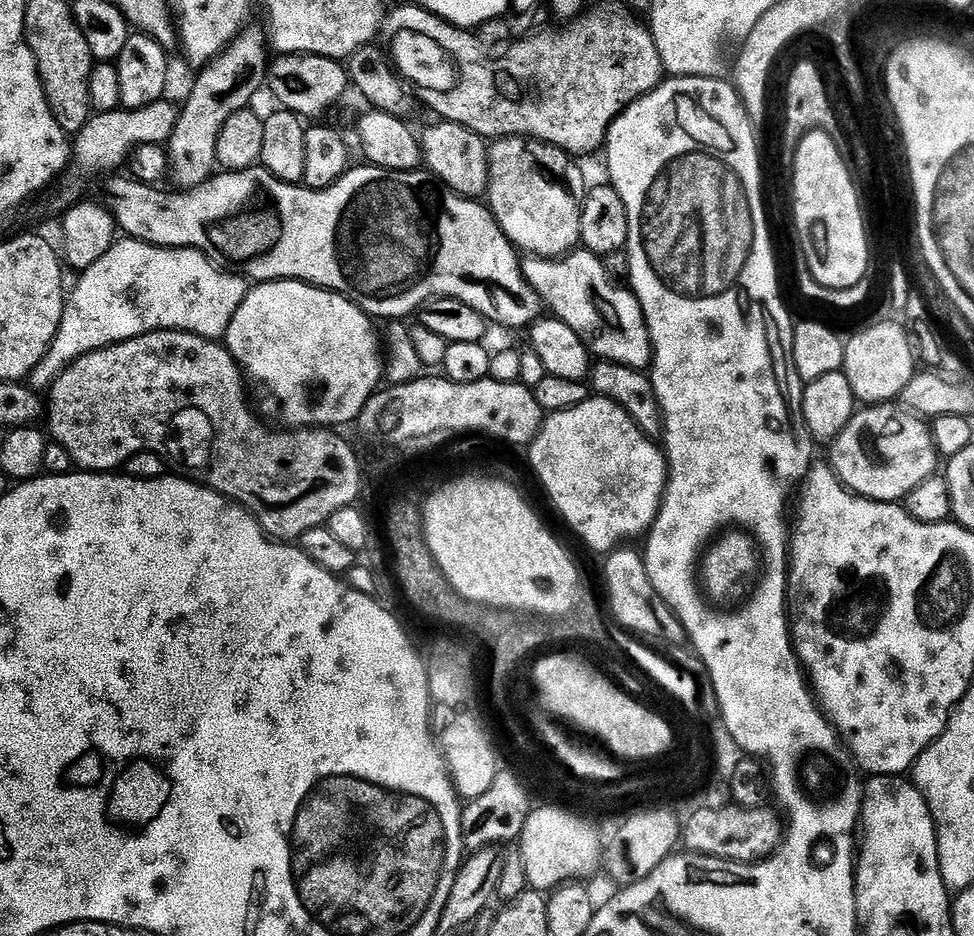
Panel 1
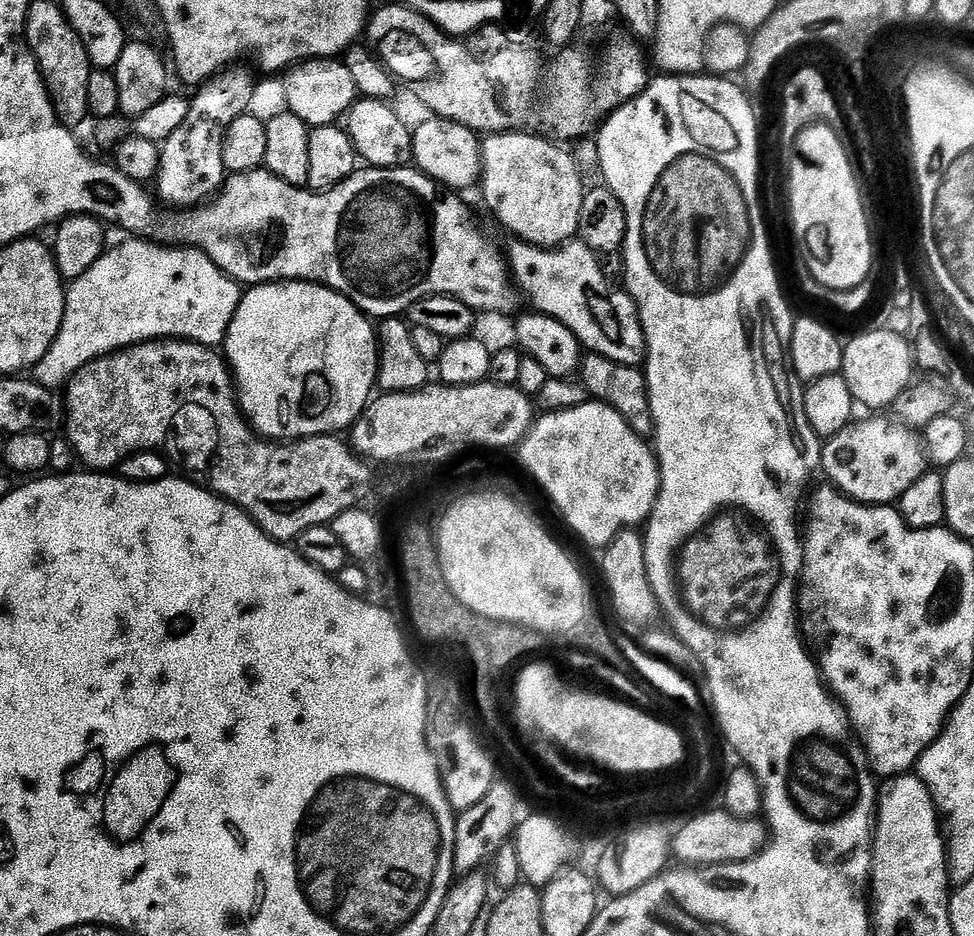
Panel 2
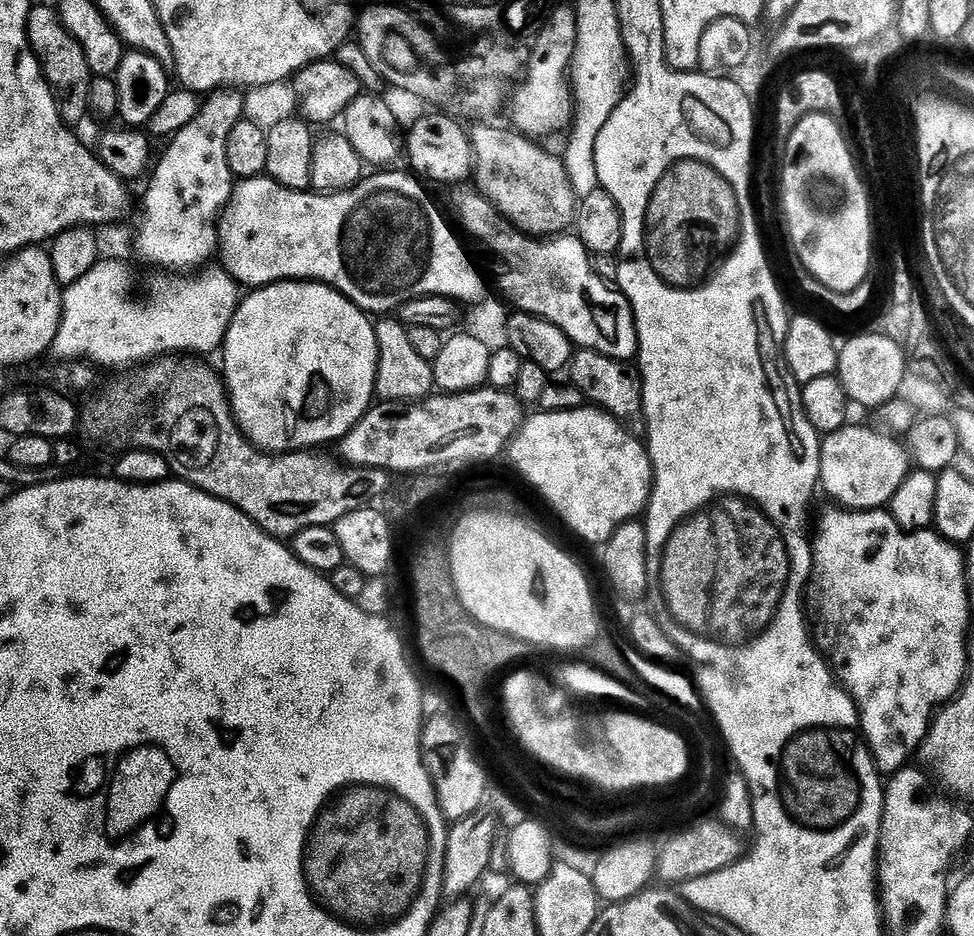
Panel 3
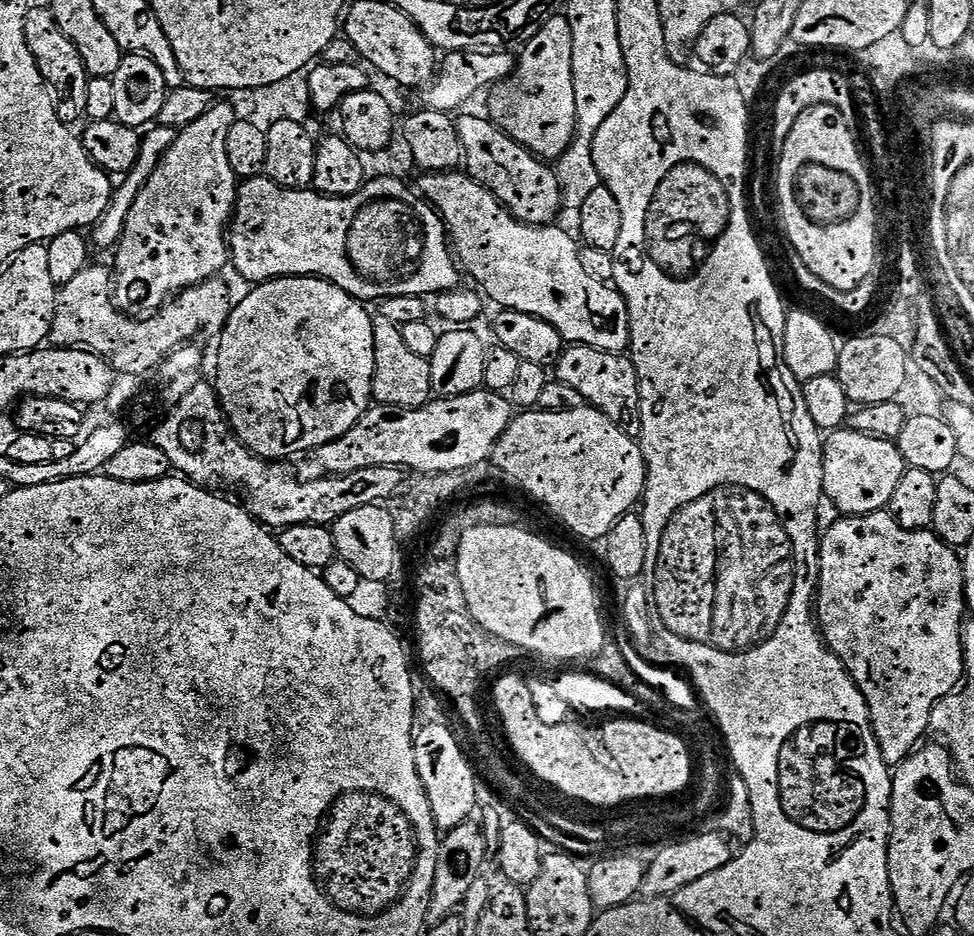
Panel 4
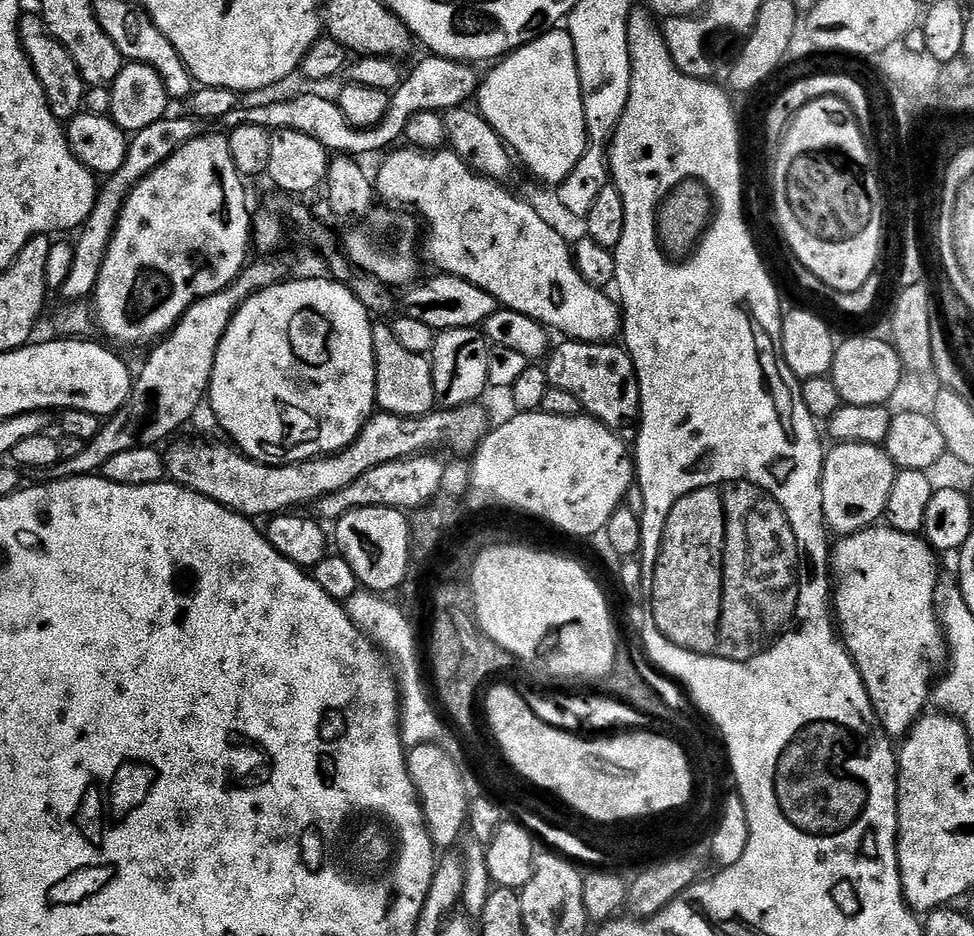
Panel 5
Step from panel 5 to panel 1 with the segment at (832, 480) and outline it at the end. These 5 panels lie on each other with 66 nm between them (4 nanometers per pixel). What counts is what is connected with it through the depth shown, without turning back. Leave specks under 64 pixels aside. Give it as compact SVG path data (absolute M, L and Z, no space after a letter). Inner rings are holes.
M890 402L861 407L831 445L830 463L845 488L868 500L903 501L917 486L933 479L935 473L932 471L936 468L938 451L933 439L933 429L915 411L909 411L904 406L894 407L896 406Z

